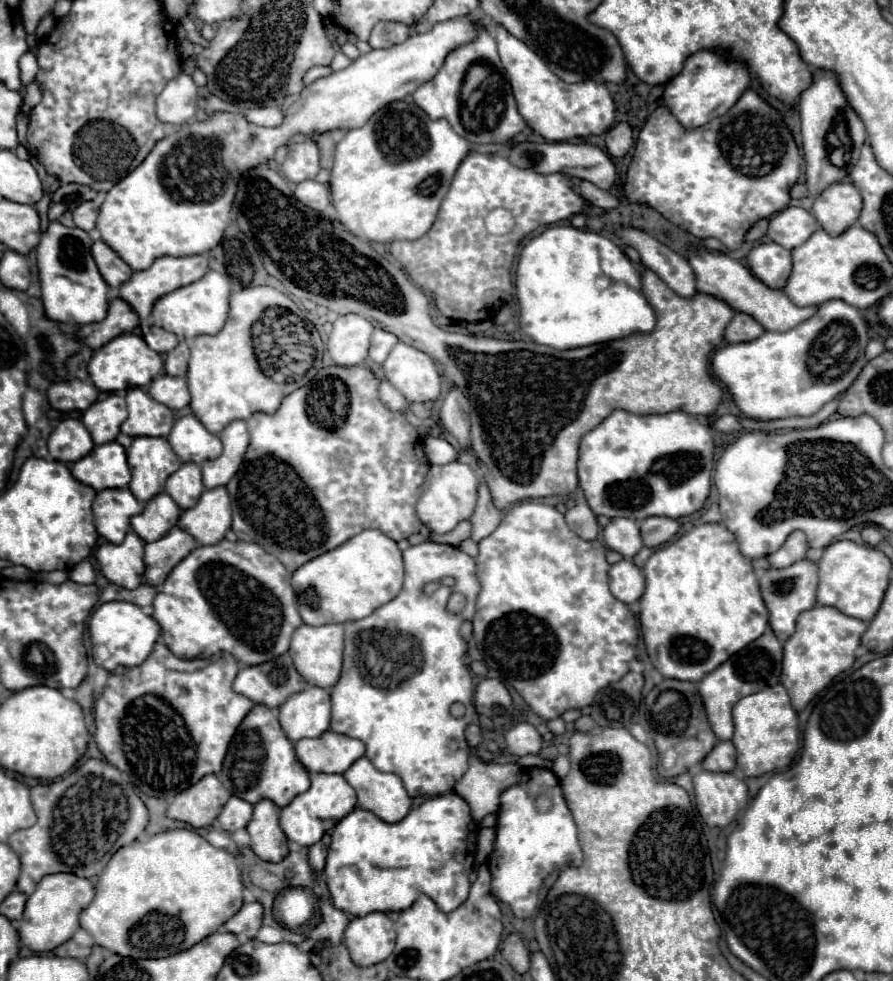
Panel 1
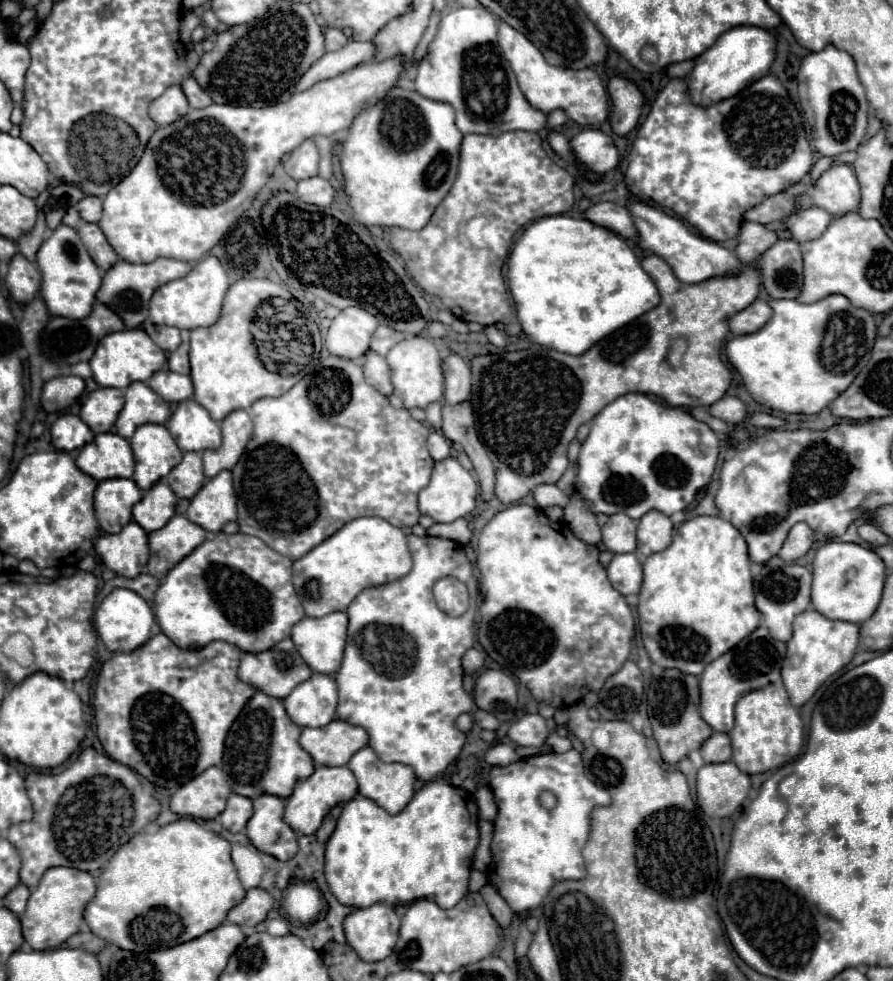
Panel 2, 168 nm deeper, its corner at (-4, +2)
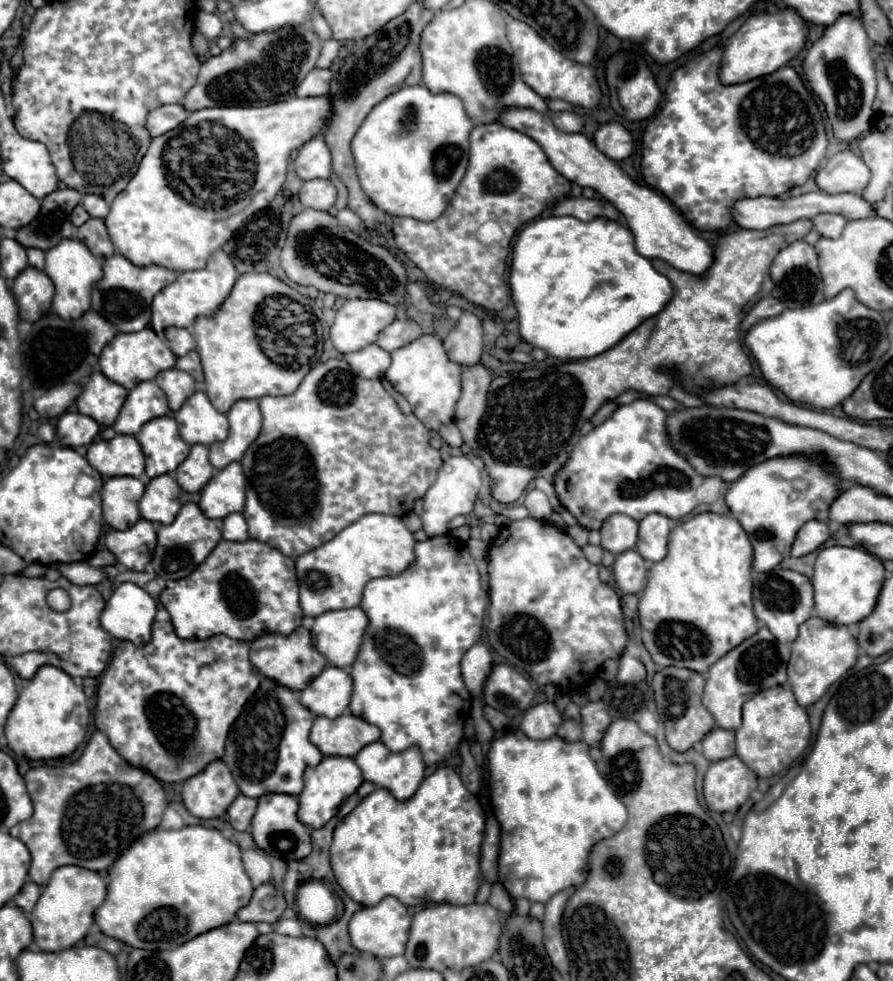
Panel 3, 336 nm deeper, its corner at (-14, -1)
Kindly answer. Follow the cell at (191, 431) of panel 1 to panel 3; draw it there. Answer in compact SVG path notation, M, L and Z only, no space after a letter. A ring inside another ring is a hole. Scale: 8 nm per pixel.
M195 392L195 396L187 398L187 402L175 412L175 422L181 438L191 446L223 442L229 432L227 416L211 406L205 392Z

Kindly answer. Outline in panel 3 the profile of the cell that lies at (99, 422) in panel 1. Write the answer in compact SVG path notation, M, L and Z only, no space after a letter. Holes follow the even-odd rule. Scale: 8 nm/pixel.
M93 374L77 398L77 408L81 414L91 416L101 426L113 426L125 398L127 390L123 386L107 380L103 374Z

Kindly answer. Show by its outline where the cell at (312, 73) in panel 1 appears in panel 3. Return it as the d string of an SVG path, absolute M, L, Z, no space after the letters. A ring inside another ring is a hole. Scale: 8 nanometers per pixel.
M315 68L305 76L303 84L299 84L297 96L323 96L329 92L333 78L335 78L335 70Z

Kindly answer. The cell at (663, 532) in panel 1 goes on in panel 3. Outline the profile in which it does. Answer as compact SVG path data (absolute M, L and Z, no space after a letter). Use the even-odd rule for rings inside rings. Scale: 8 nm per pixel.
M649 514L639 522L639 540L637 540L637 552L649 560L659 562L667 554L671 534L671 520L663 514Z

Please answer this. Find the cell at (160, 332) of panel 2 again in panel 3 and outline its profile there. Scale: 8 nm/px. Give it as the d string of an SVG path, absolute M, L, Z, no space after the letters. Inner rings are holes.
M167 328L165 330L169 348L175 356L185 356L195 348L195 340L187 328Z

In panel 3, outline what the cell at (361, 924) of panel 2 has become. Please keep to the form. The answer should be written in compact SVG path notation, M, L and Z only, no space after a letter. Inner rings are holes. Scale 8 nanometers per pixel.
M393 896L383 898L377 906L361 908L359 912L353 914L349 922L349 936L351 944L367 954L373 954L377 958L393 958L393 956L403 956L407 936L409 936L409 926L411 926L411 916L407 908Z

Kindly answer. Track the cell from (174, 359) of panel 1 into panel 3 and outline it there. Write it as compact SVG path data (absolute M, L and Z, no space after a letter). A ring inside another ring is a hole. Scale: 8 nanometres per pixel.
M193 350L181 358L177 358L177 364L175 364L179 370L185 370L189 372L191 376L195 376L195 380L201 384L203 382L203 370L201 370L201 360L199 360L199 354Z

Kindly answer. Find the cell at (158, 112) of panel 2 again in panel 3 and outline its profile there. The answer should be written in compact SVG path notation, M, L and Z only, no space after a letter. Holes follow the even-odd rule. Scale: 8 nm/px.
M165 104L149 112L147 118L147 130L151 136L161 136L173 128L177 128L183 120L187 120L189 110L185 110L181 104Z

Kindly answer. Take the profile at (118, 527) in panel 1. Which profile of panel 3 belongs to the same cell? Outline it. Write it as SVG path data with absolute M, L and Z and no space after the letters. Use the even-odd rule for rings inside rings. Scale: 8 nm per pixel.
M119 476L115 480L105 480L101 488L103 498L103 518L115 530L127 530L135 524L139 516L139 500L145 492L145 484L139 478Z

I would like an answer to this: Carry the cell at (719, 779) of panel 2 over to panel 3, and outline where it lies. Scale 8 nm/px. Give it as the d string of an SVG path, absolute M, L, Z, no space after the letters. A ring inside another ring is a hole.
M737 756L713 762L705 774L705 786L703 786L703 796L707 802L707 808L711 812L737 812L749 798L749 794L757 790L757 776L751 772Z

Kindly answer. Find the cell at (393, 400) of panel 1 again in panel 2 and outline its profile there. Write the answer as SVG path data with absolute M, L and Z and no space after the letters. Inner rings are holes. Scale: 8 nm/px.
M365 353L365 363L363 363L363 373L365 373L365 381L369 381L369 385L373 385L379 393L383 395L391 395L393 387L391 387L391 379L389 379L389 367L385 357L381 357L379 353Z

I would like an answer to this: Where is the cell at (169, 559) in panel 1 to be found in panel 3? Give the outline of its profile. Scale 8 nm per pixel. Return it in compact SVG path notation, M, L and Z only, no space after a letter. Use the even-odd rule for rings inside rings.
M185 504L173 524L159 526L157 530L157 548L151 562L153 570L165 580L181 580L183 576L189 576L209 556L211 548L215 548L215 544L221 540L221 526L221 520L211 520L203 516L197 504Z

